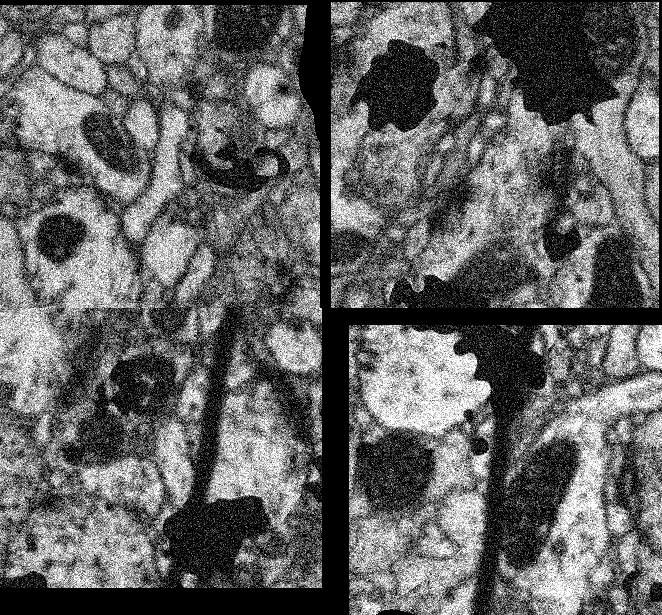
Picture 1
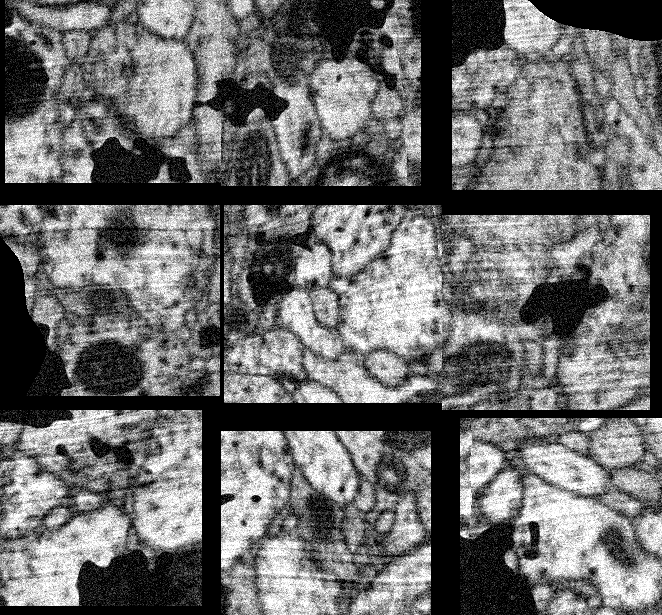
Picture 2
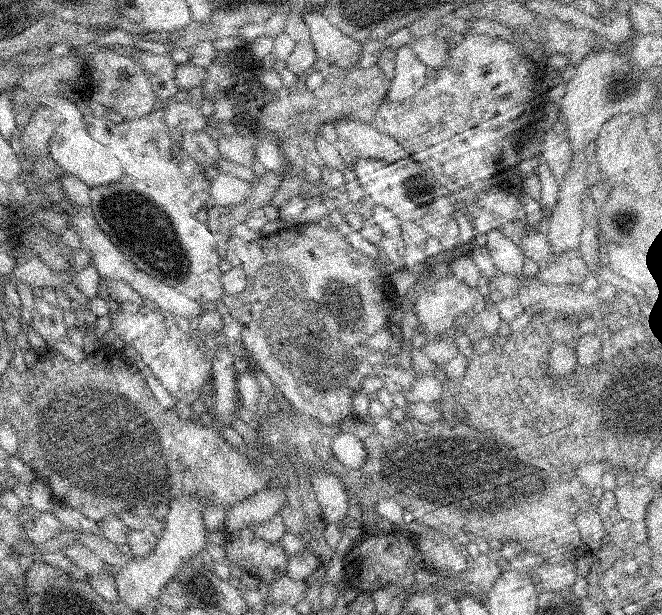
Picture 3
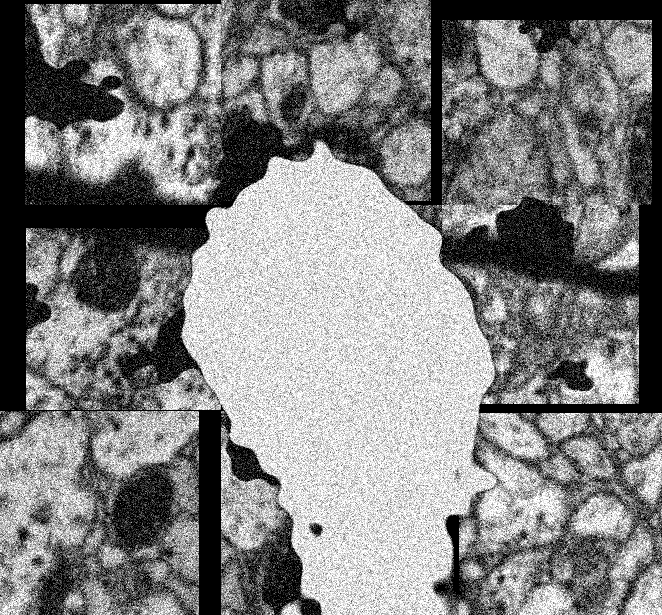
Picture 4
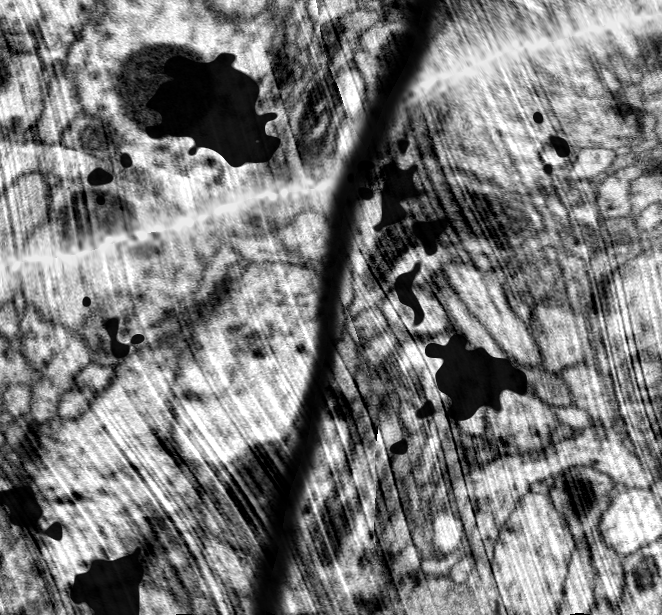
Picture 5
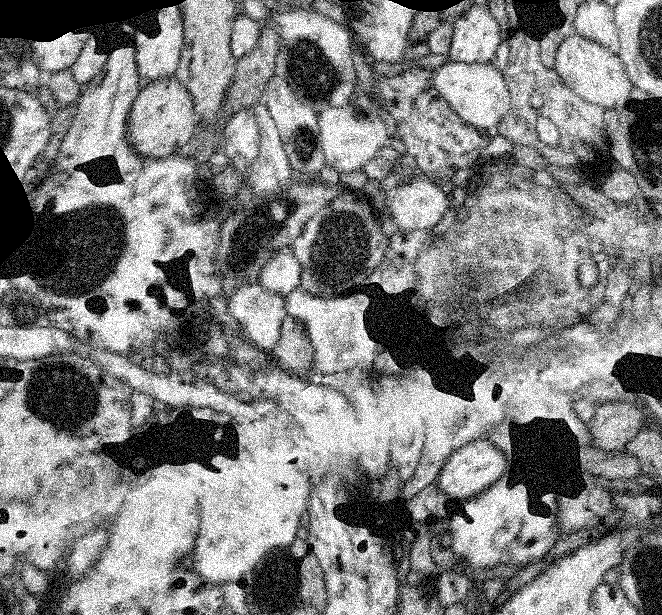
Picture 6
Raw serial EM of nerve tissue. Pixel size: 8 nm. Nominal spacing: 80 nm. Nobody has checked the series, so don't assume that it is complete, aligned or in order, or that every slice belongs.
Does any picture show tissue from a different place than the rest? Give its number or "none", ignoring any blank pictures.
3

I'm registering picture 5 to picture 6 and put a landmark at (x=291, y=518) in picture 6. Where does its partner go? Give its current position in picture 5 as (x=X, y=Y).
(x=282, y=408)

